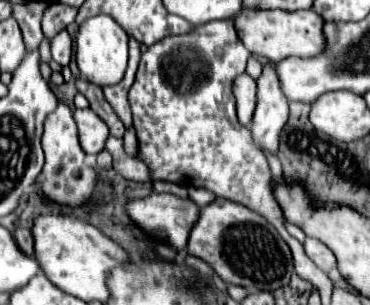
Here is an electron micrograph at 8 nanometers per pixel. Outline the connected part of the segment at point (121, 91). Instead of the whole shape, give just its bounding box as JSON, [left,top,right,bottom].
[104,39,140,129]

